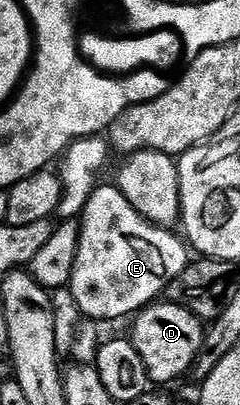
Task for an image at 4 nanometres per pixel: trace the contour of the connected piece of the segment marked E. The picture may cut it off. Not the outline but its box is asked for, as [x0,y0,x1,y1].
[67,186,191,320]

